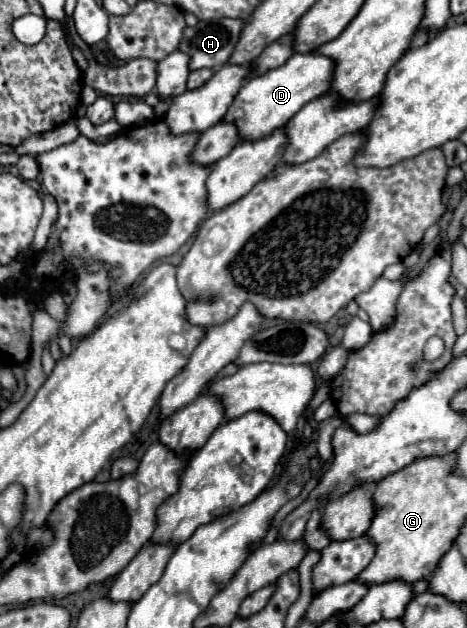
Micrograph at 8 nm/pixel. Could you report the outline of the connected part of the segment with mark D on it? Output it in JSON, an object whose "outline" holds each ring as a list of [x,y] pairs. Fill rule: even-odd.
{"outline":[[[293,54],[293,58],[289,58],[289,62],[285,62],[283,66],[269,70],[259,78],[247,80],[237,92],[227,114],[223,116],[223,122],[229,122],[237,128],[239,140],[247,140],[247,142],[265,140],[275,130],[283,128],[289,122],[289,118],[297,114],[297,110],[301,110],[307,102],[321,96],[329,88],[331,70],[333,70],[333,62],[325,56]]]}

